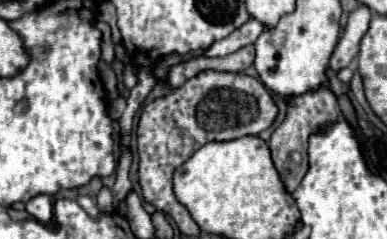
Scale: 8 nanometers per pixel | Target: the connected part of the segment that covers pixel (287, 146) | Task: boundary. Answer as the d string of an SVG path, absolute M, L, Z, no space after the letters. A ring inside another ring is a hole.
M320 88L314 92L306 92L302 96L288 98L288 110L282 124L272 132L268 140L268 148L272 154L272 162L284 182L286 192L294 192L302 182L308 170L308 138L324 124L334 124L340 118L340 108L336 96L328 88Z

